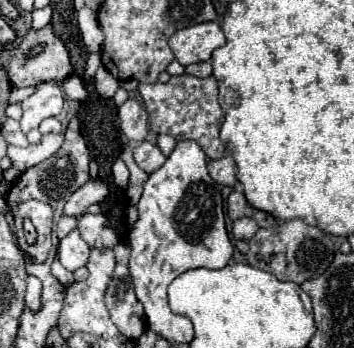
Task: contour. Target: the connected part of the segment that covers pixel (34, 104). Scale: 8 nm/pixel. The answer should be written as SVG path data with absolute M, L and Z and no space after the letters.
M44 81L36 85L34 95L22 101L22 119L20 127L24 133L36 129L46 117L60 115L64 109L64 95L56 81Z

